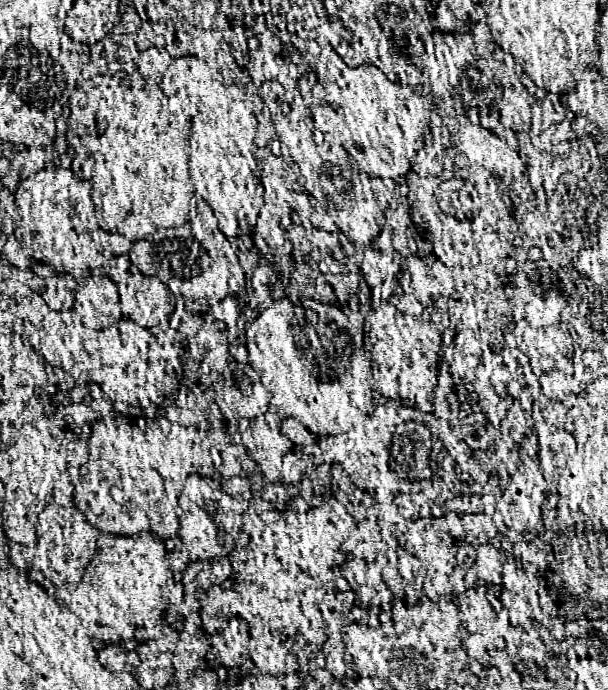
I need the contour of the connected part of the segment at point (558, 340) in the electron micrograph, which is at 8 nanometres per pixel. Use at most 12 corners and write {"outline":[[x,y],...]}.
{"outline":[[517,320],[513,336],[537,376],[573,374],[575,346],[559,326]]}

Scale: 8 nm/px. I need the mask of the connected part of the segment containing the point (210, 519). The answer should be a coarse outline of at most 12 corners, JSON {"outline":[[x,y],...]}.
{"outline":[[211,476],[179,488],[179,538],[191,560],[233,550],[247,502]]}

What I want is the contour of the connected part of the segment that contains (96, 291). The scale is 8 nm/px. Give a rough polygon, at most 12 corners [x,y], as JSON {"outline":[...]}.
{"outline":[[91,270],[75,292],[75,314],[91,328],[121,318],[117,286]]}

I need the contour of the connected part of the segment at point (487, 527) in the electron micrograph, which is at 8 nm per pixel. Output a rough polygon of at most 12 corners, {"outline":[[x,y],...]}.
{"outline":[[467,514],[465,540],[479,548],[495,534],[493,520],[483,514]]}

